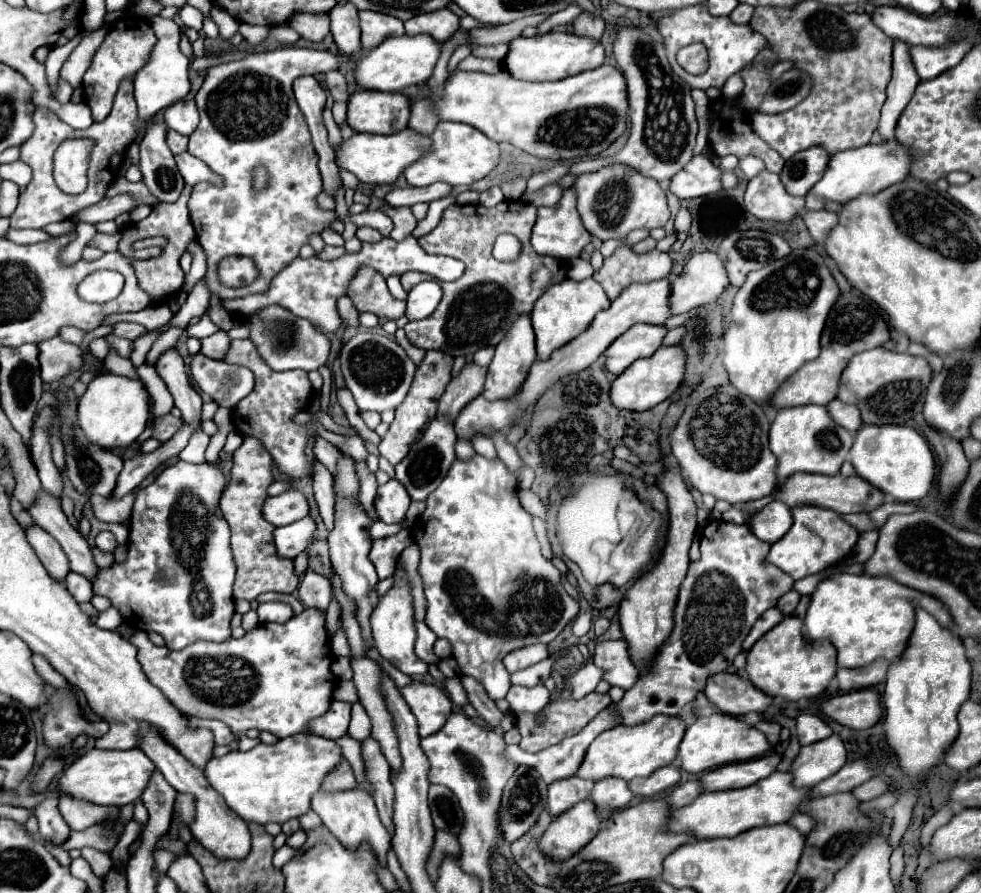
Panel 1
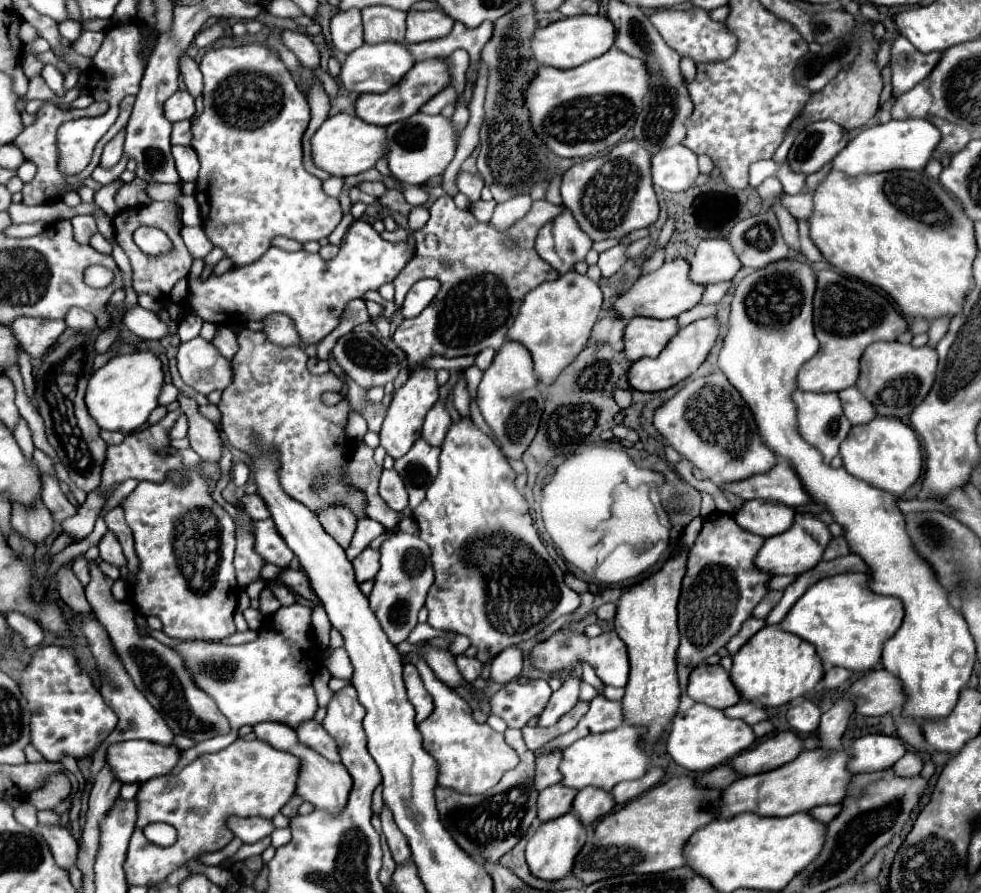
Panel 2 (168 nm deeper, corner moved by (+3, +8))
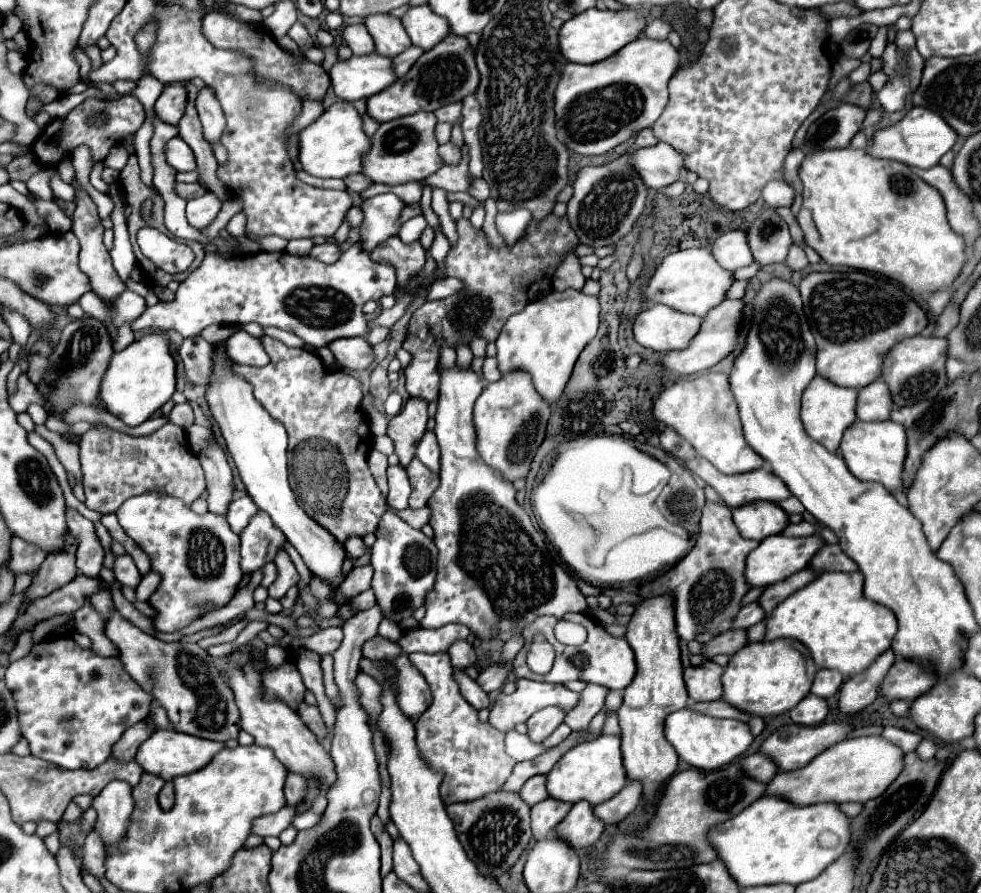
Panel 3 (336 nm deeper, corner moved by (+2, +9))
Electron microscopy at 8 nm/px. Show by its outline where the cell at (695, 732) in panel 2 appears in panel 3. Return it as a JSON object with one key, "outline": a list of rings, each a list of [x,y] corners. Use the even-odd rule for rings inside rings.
{"outline":[[[687,707],[671,713],[665,719],[665,737],[685,763],[703,771],[713,771],[731,763],[733,759],[743,755],[753,743],[753,735],[747,723],[735,719],[715,719]]]}

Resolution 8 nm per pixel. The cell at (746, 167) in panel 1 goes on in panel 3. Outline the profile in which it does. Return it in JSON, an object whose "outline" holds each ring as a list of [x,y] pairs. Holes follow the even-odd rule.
{"outline":[[[791,149],[789,155],[785,157],[785,163],[783,163],[783,177],[787,183],[791,185],[799,185],[801,179],[799,179],[799,165],[803,163],[805,155],[801,153],[801,149]]]}

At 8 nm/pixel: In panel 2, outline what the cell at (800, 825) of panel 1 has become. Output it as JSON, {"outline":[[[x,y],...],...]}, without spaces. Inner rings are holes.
{"outline":[[[816,806],[810,810],[814,818],[818,818],[820,822],[832,822],[834,816],[838,816],[842,812],[842,806]]]}

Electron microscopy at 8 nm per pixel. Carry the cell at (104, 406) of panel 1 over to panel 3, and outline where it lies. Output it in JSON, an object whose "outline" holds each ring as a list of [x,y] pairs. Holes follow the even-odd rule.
{"outline":[[[151,333],[133,341],[127,349],[113,353],[107,371],[103,373],[99,399],[111,415],[119,417],[125,425],[137,427],[147,421],[175,391],[175,361],[169,353],[169,339],[163,333]]]}

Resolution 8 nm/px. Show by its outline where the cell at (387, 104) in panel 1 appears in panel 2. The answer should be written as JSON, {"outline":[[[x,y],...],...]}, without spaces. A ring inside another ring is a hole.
{"outline":[[[434,58],[434,60],[426,60],[426,62],[416,62],[416,66],[388,92],[384,94],[362,94],[356,102],[356,114],[370,124],[376,126],[390,126],[398,120],[406,120],[412,114],[416,114],[420,110],[420,106],[424,106],[430,98],[434,98],[434,94],[438,94],[438,90],[452,86],[452,78],[450,78],[450,62],[448,58]]]}

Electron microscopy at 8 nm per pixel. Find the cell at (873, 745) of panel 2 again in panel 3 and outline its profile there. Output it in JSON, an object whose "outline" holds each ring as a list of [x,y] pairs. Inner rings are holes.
{"outline":[[[885,727],[881,731],[881,737],[891,741],[893,745],[897,745],[903,753],[909,753],[909,751],[915,751],[915,747],[919,745],[921,741],[921,735],[917,733],[909,733],[909,731],[903,731],[903,729],[897,729],[897,727]]]}

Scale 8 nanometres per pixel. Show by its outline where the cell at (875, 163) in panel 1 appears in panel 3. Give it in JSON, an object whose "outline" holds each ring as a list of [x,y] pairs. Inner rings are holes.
{"outline":[[[913,107],[901,121],[875,131],[873,139],[867,145],[867,153],[877,159],[893,159],[909,167],[931,169],[955,145],[955,141],[955,131],[943,121],[943,117],[939,117],[939,113],[933,113],[931,109],[923,107]]]}

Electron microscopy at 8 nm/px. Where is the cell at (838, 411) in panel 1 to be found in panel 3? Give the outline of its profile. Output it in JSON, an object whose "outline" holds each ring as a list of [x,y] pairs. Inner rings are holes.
{"outline":[[[873,381],[871,385],[859,389],[857,395],[857,419],[859,421],[885,421],[891,411],[891,395],[883,381]]]}

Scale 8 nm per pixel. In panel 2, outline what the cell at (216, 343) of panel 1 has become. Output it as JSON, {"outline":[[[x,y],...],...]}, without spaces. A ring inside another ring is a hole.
{"outline":[[[218,326],[218,336],[212,340],[212,344],[228,360],[232,360],[234,354],[238,352],[238,340],[236,340],[236,334],[230,330],[230,326]]]}

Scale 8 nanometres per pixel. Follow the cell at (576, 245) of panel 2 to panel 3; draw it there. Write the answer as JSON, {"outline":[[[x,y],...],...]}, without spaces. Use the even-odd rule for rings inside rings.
{"outline":[[[569,249],[565,255],[563,255],[563,261],[561,265],[557,267],[555,271],[555,277],[553,277],[553,289],[555,291],[563,291],[563,289],[581,289],[585,283],[585,277],[581,273],[581,263],[579,263],[579,257],[575,253],[575,249]]]}

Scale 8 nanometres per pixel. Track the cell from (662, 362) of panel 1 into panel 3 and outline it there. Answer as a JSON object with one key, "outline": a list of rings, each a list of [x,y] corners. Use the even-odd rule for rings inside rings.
{"outline":[[[727,299],[721,305],[717,305],[715,309],[711,309],[703,317],[701,329],[691,339],[691,343],[681,351],[669,351],[663,357],[661,365],[669,371],[679,373],[679,375],[693,375],[693,373],[701,373],[701,371],[711,369],[715,363],[719,363],[723,357],[727,357],[733,351],[733,347],[737,343],[737,327],[741,321],[741,309],[743,309],[743,301],[731,301],[731,299]]]}

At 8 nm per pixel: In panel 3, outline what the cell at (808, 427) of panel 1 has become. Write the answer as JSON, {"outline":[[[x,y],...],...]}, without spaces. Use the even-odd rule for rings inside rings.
{"outline":[[[815,377],[801,397],[801,421],[805,425],[805,431],[811,439],[819,441],[827,451],[835,453],[839,447],[839,441],[843,437],[843,431],[857,419],[855,417],[855,389],[837,387],[831,385],[823,377]]]}

